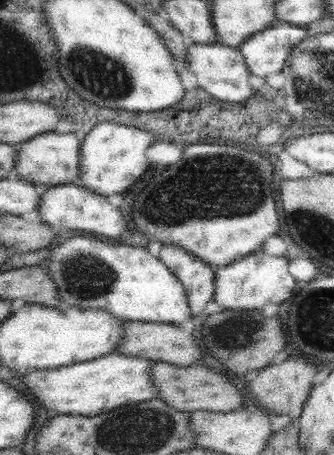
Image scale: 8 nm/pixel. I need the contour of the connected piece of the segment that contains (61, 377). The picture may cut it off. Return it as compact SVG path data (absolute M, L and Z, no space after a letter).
M114 352L66 367L28 370L32 373L24 375L22 384L27 388L28 395L32 395L50 413L96 417L118 407L156 398L159 389L156 389L151 377L154 366L152 360Z

